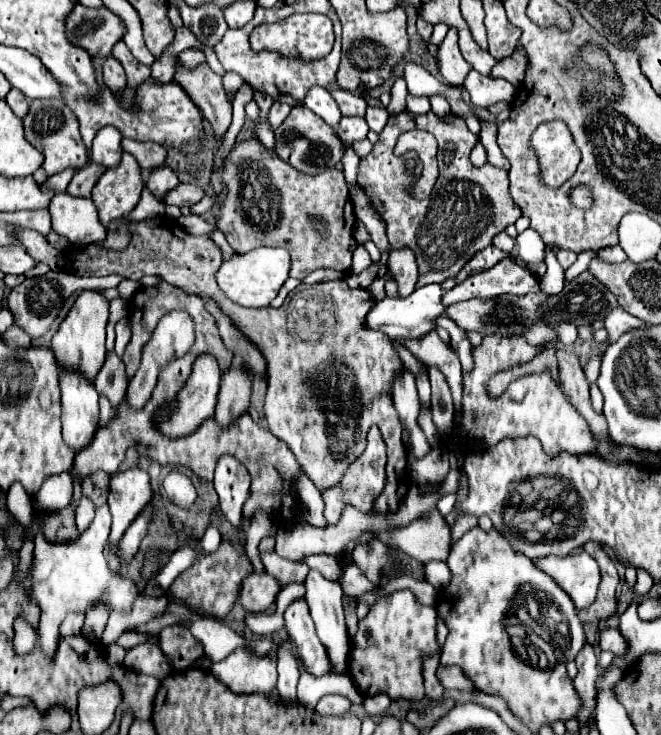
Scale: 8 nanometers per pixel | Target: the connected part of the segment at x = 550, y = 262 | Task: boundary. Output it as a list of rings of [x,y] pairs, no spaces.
[[[547,250],[545,264],[547,264],[547,274],[541,278],[541,292],[557,294],[563,290],[565,278],[563,278],[563,268],[555,260],[555,250]]]

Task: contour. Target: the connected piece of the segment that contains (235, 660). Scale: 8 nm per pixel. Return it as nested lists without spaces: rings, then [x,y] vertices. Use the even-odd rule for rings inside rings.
[[[235,650],[225,660],[213,664],[211,672],[235,694],[273,690],[275,664],[271,660],[251,660],[243,650]]]

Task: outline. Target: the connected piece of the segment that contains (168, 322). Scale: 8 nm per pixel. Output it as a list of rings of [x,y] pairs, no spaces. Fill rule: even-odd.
[[[171,310],[167,312],[159,324],[155,326],[155,332],[153,336],[149,338],[149,342],[143,346],[143,356],[141,356],[141,366],[139,370],[135,372],[135,376],[131,378],[129,382],[129,388],[127,388],[127,400],[139,408],[147,402],[147,398],[151,396],[155,384],[157,384],[157,378],[159,378],[159,372],[163,366],[167,366],[171,360],[177,360],[181,358],[183,354],[189,352],[189,348],[193,346],[195,342],[195,324],[191,320],[191,316],[187,312],[179,312],[179,310]]]

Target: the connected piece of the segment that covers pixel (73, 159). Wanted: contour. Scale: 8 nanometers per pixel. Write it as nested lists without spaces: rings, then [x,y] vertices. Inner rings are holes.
[[[33,100],[29,114],[23,118],[23,126],[25,126],[27,142],[33,148],[37,148],[39,152],[43,152],[43,156],[45,156],[41,168],[45,170],[47,176],[59,174],[67,168],[79,170],[89,162],[87,146],[83,144],[81,134],[79,134],[79,122],[77,122],[73,110],[65,104],[59,104],[59,100]]]

